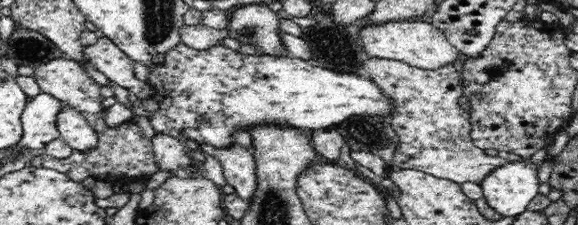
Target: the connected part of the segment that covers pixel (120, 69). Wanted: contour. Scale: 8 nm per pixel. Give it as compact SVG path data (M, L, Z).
M101 35L97 43L85 47L83 54L85 60L106 75L112 84L124 87L131 95L137 95L141 100L153 95L148 83L133 74L134 61L111 39Z

